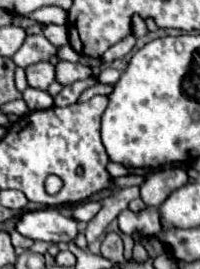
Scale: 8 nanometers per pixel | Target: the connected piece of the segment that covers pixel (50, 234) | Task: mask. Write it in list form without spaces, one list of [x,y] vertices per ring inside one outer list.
[[[41,209],[25,213],[17,223],[17,231],[33,241],[39,239],[49,243],[69,243],[79,235],[79,221],[63,215],[57,209]]]

